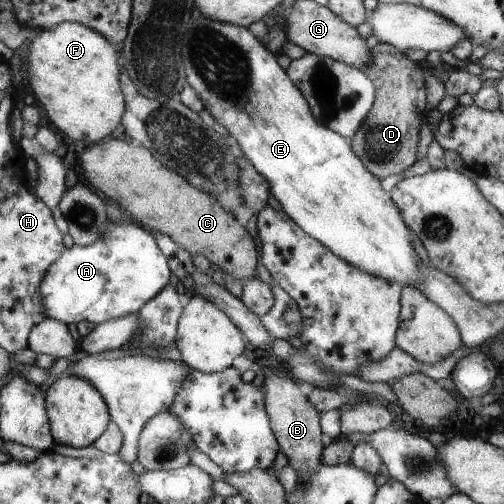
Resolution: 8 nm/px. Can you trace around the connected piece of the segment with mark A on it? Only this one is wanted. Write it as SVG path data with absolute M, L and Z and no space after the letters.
M110 221L102 238L88 246L66 248L49 268L41 284L45 313L68 325L84 320L100 324L140 312L168 284L169 257L160 249L152 234L136 222Z

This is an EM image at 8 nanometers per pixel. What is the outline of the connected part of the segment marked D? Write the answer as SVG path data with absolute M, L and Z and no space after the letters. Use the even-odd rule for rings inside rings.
M378 42L374 46L373 59L370 64L366 64L363 71L366 76L373 80L376 85L376 102L368 114L365 123L362 124L357 134L351 137L353 151L364 161L366 168L374 176L386 178L386 176L400 174L408 166L412 166L418 160L418 130L422 124L422 116L426 112L426 82L422 70L418 68L418 63L410 60L405 52L394 48L384 42Z

